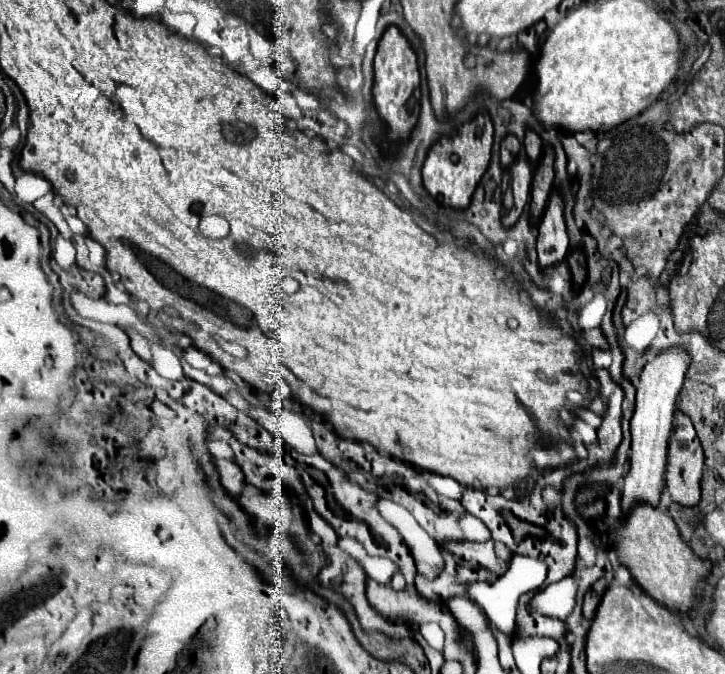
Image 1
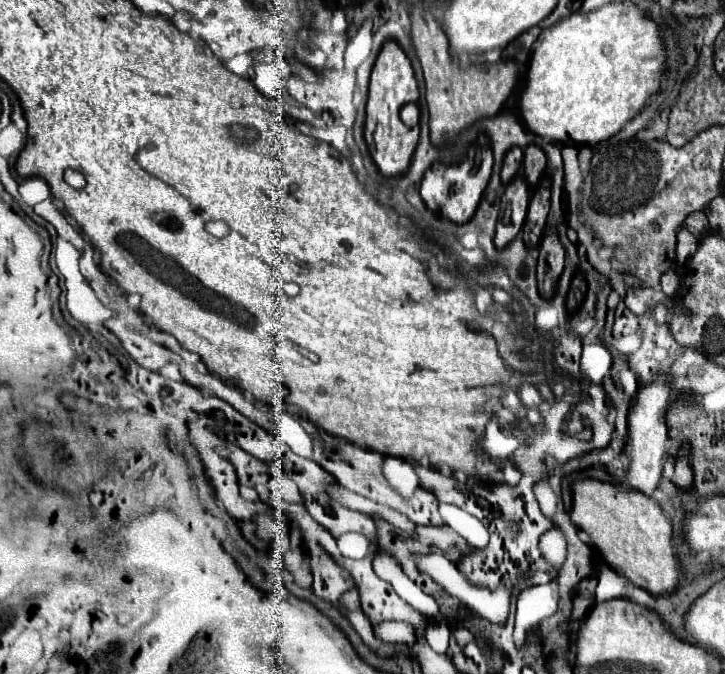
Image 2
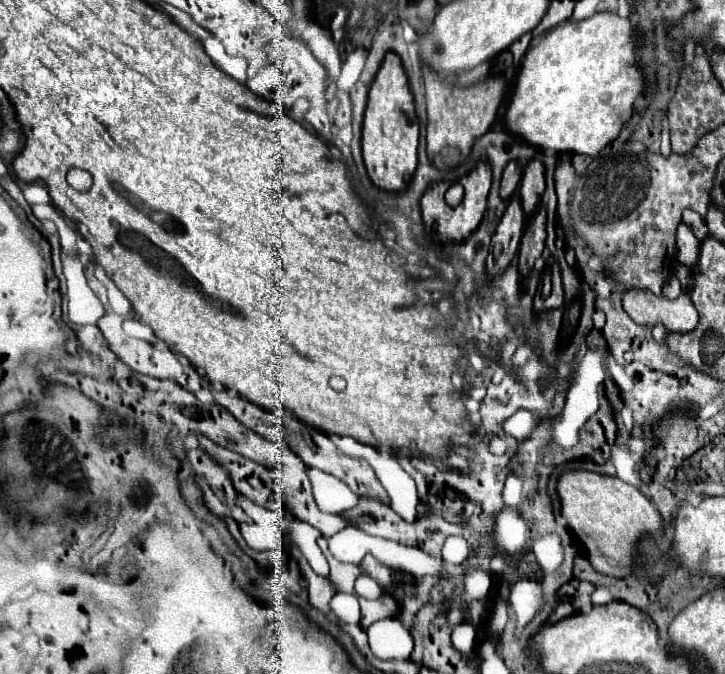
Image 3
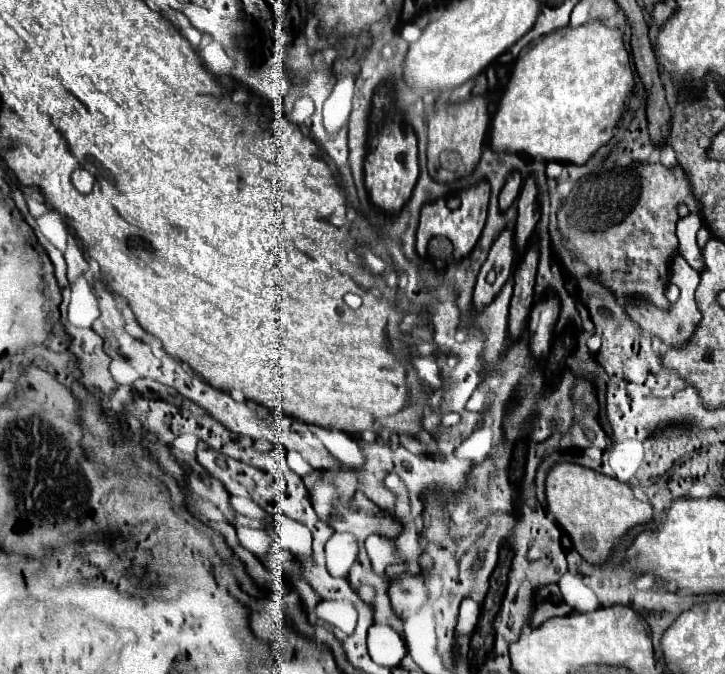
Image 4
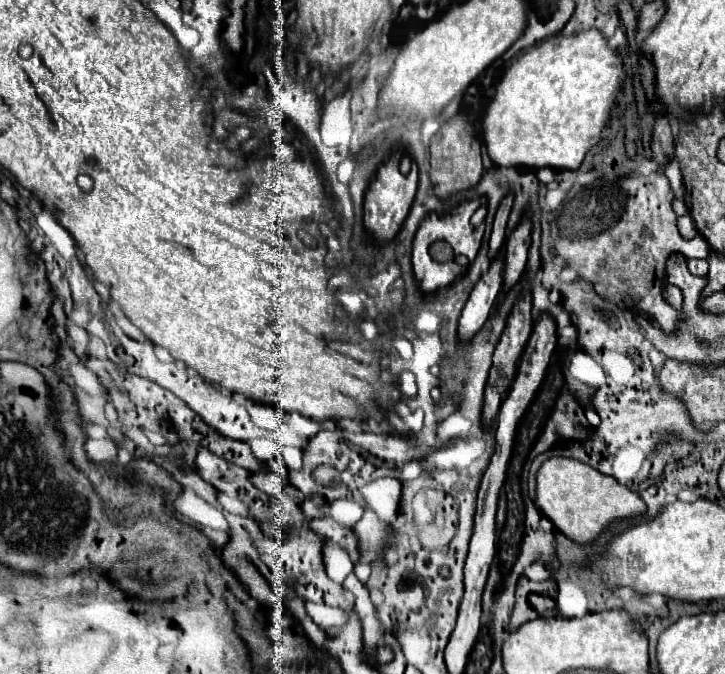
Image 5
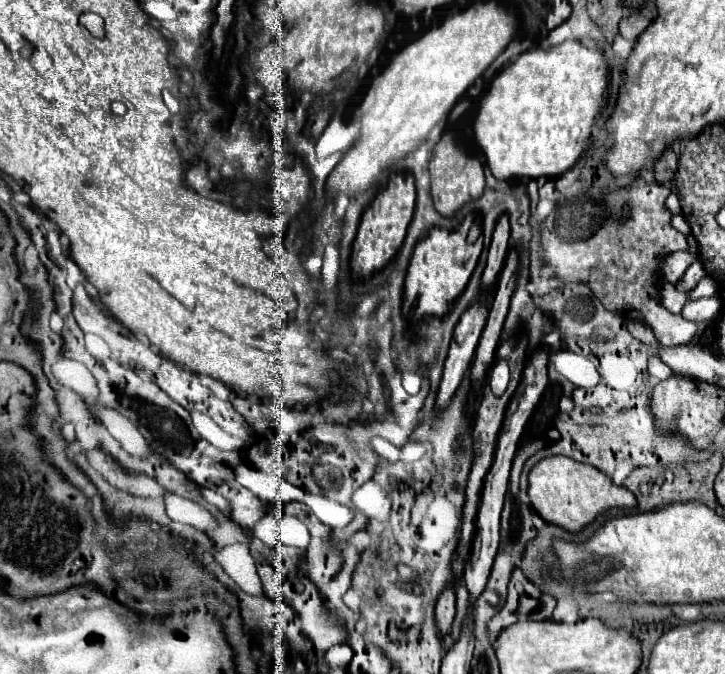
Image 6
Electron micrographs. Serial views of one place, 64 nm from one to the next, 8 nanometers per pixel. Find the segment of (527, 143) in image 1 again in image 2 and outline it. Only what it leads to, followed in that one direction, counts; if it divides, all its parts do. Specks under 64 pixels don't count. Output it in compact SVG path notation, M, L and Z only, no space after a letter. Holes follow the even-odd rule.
M528 144L528 148L524 150L522 168L524 168L524 176L530 184L530 188L534 188L542 180L542 176L546 174L546 156L544 156L540 146Z

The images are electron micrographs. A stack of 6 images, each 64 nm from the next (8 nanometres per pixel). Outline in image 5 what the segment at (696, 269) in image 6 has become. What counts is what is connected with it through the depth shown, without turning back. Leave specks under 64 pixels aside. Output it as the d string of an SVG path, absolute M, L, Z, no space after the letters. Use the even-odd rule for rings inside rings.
M688 258L687 265L690 272L695 276L705 277L708 273L709 266L706 259Z

